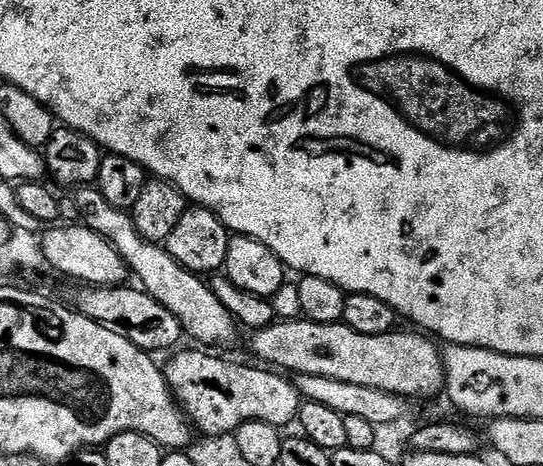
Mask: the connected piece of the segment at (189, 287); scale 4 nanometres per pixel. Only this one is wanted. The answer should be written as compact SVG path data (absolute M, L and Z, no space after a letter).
M91 184L76 189L73 194L82 225L87 226L97 236L101 236L121 256L134 281L148 294L153 296L183 325L183 333L188 339L196 338L196 343L207 348L219 348L235 338L236 321L221 304L210 285L200 275L189 272L160 243L145 240L137 232L130 213L113 208L99 190Z

